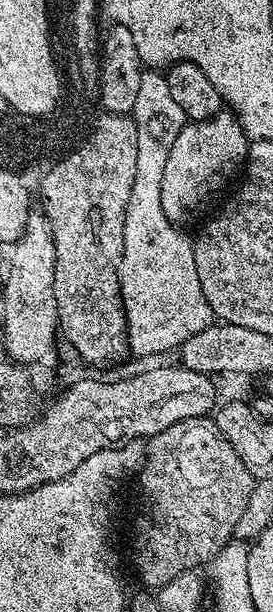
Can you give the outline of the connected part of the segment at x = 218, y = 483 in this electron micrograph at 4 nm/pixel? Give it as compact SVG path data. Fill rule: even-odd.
M207 416L190 417L186 420L180 420L178 423L172 424L147 440L145 444L144 464L141 465L136 475L138 487L136 489L134 513L132 515L132 545L130 547L134 569L139 579L145 584L143 585L145 588L159 589L170 579L176 578L178 574L197 568L198 566L196 565L200 564L203 559L206 561L214 558L224 549L230 540L228 532L236 525L241 514L239 509L244 506L244 500L248 497L249 491L254 484L254 477L251 477L250 473L249 466L244 463L239 453L232 448L232 444L220 434L215 420Z

